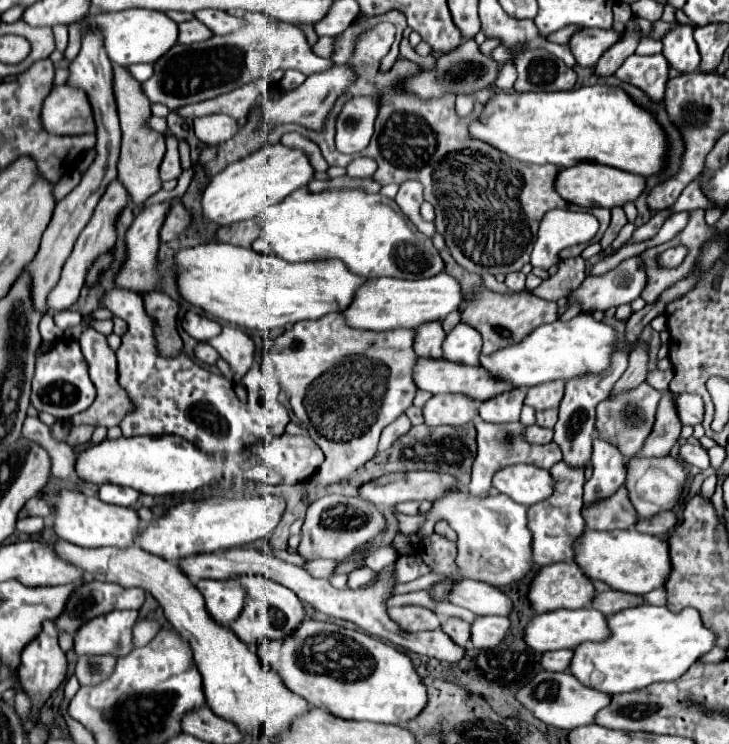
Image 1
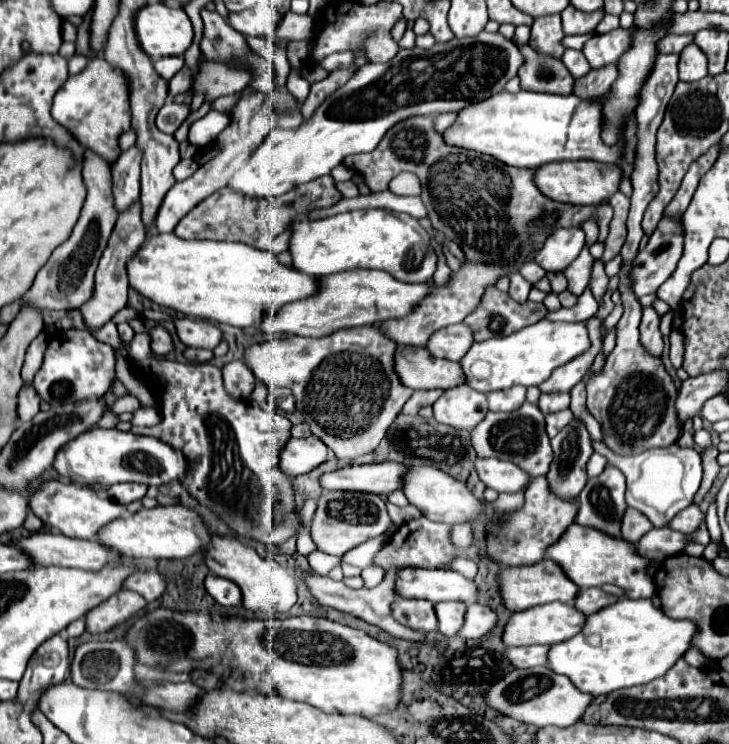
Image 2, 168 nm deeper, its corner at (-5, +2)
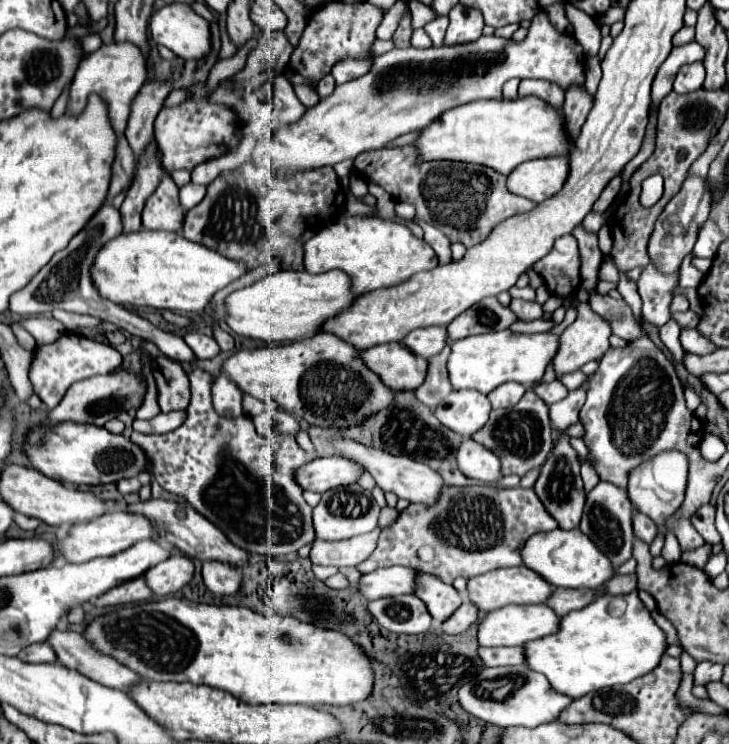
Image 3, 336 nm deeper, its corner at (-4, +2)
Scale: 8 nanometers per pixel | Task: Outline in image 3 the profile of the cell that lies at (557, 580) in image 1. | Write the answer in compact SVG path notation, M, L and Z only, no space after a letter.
M524 565L510 567L510 569L494 569L490 573L468 579L468 585L466 585L468 599L480 611L494 611L494 609L500 609L500 607L510 605L510 603L518 603L518 605L542 603L550 597L550 591L552 591L552 585L546 585L546 581L538 573L534 573L532 569L526 569Z

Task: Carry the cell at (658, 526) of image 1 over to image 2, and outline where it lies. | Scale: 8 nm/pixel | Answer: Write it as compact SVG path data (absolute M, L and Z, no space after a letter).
M689 505L679 515L675 515L667 527L675 529L675 531L681 531L681 533L693 533L703 519L705 519L705 515L699 511L699 507Z

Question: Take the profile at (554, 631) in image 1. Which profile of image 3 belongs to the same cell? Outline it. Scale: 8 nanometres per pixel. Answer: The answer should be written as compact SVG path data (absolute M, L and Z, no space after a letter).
M506 605L482 617L482 621L478 623L478 643L484 647L524 645L528 641L556 633L558 623L560 623L560 617L548 605Z

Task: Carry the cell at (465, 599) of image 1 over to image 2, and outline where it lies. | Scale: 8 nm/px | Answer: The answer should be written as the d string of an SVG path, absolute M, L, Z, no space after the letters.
M403 569L397 581L397 593L411 599L439 601L463 601L467 605L477 603L479 587L475 581L463 577L457 571L443 569Z

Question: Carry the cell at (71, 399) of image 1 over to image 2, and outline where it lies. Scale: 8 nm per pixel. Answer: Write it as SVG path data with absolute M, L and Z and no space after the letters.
M69 329L69 331L55 331L49 337L45 361L35 375L33 387L43 401L47 401L51 407L59 407L87 399L101 399L107 393L113 377L115 377L113 347L97 341L87 331Z

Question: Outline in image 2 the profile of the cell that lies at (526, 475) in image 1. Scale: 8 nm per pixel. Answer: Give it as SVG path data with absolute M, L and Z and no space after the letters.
M477 459L475 463L479 479L495 489L497 493L517 493L525 491L531 483L531 477L519 469L519 465L511 465L511 461L503 459Z

